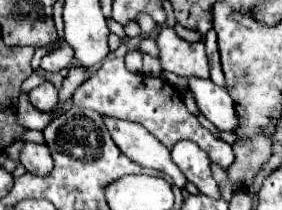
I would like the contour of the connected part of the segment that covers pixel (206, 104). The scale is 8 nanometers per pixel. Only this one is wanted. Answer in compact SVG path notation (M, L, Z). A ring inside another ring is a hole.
M190 77L188 89L192 91L198 109L214 127L218 127L220 131L234 131L238 127L232 97L224 87L212 83L210 79Z

